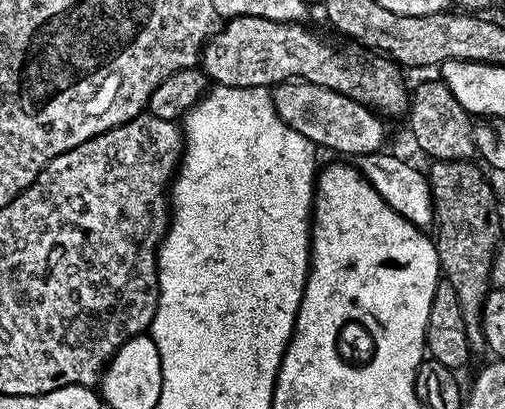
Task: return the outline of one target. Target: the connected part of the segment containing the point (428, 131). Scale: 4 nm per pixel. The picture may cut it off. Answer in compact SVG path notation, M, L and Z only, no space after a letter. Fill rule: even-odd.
M440 78L425 80L417 89L412 89L408 97L407 121L409 120L408 135L426 152L438 160L467 160L472 161L478 155L473 141L474 117L461 105L459 98L451 94L445 81Z

